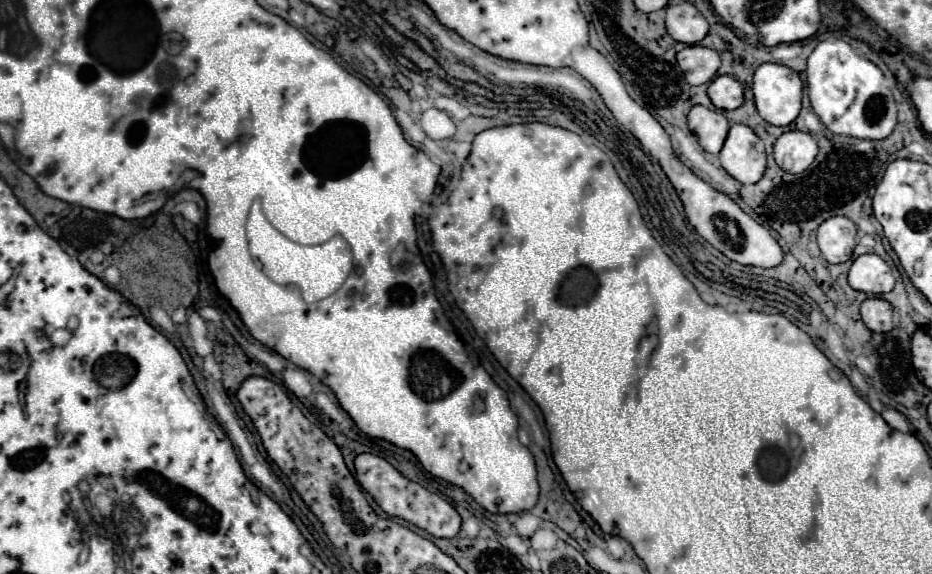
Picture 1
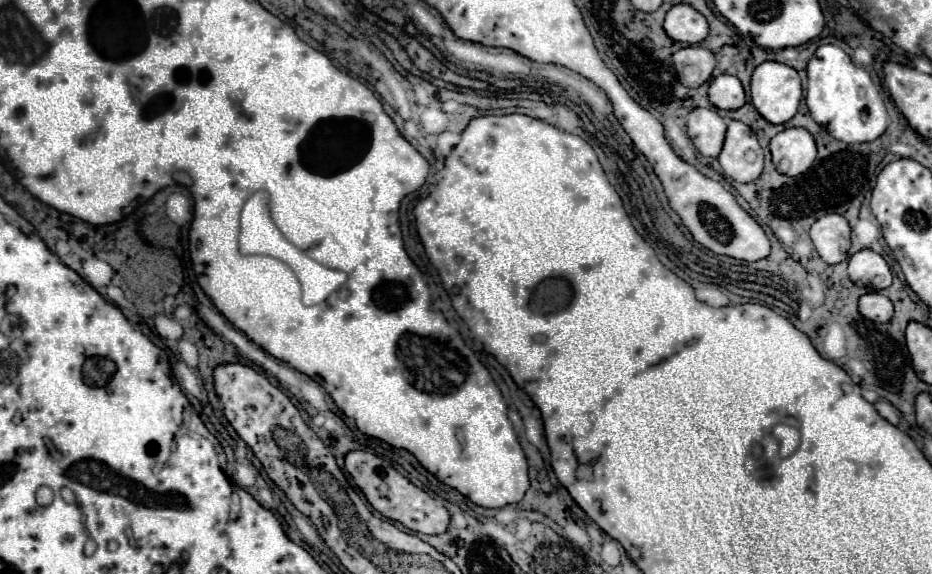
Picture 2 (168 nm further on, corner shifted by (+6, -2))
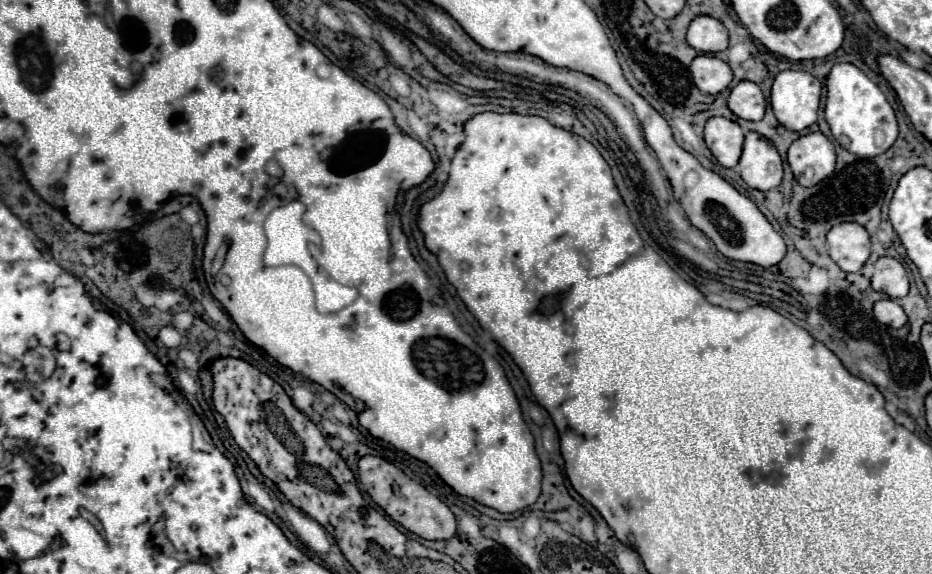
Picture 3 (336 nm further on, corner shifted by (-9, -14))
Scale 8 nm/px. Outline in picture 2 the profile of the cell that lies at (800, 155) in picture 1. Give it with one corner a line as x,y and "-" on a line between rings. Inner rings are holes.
787,128
779,132
773,136
769,148
775,168
785,176
803,174
817,156
815,140
805,128

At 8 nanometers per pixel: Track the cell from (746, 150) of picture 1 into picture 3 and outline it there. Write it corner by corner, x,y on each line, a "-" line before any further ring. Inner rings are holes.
748,132
744,140
742,158
738,162
738,172
742,180
756,190
772,190
782,182
784,168
780,154
772,142
758,132

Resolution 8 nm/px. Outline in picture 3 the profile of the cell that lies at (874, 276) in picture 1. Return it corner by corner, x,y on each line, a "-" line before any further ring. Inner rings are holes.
890,256
878,258
874,264
872,288
878,292
884,292
890,298
906,296
910,282
908,282
904,266
896,258
890,258

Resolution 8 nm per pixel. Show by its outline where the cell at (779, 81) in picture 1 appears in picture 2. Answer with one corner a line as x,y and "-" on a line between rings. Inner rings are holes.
763,62
751,76
751,102
771,124
785,124
799,108
803,96
797,70
779,62

